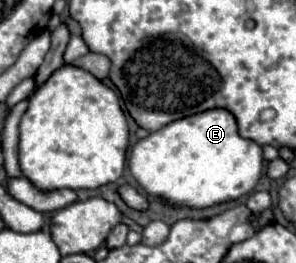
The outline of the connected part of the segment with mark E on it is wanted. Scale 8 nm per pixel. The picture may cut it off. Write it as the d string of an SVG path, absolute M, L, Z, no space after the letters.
M209 109L165 125L137 141L129 159L131 175L147 195L191 209L205 209L247 195L255 189L261 169L261 147L239 135L235 117L225 109Z

